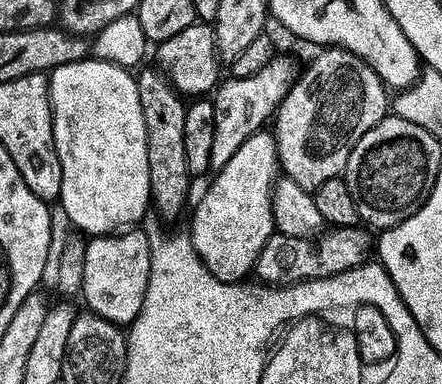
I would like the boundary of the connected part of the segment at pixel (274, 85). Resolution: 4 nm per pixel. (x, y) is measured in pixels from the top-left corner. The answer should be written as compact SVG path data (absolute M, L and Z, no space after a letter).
M281 55L250 78L233 77L229 82L227 81L216 90L212 98L215 107L215 144L211 146L211 170L213 171L220 171L223 167L227 167L227 163L235 159L239 147L243 147L247 139L262 132L268 126L265 125L268 121L270 124L274 120L277 110L285 102L286 95L294 87L295 72L293 73L292 63Z

